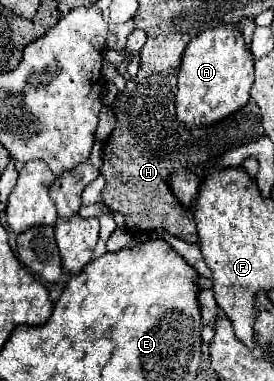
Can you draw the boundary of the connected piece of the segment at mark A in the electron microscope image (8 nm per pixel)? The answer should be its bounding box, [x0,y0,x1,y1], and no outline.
[175,26,253,128]

